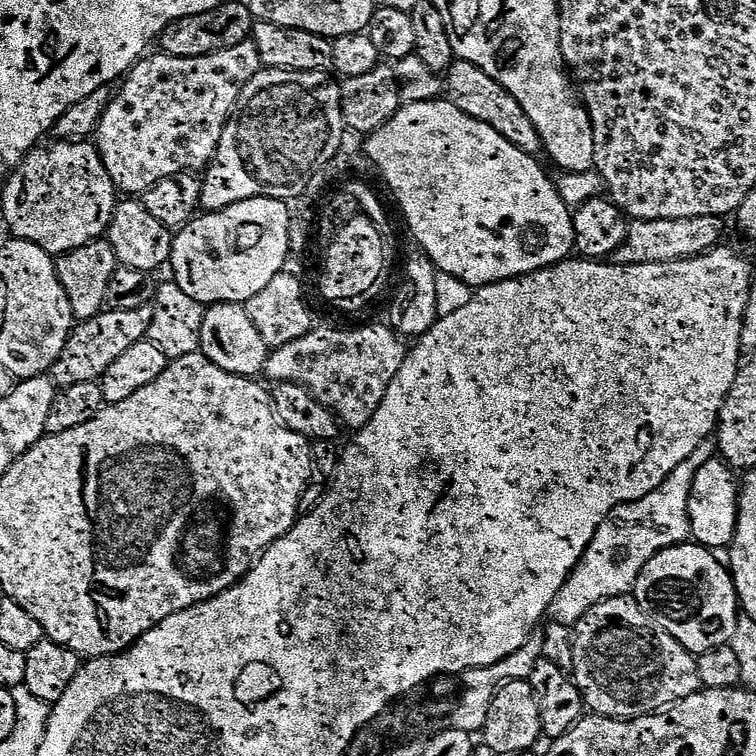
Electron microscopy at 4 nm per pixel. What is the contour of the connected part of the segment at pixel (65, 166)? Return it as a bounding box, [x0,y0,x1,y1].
[3,139,118,258]

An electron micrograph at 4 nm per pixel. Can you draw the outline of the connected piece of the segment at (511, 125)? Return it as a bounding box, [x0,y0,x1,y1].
[446,58,541,154]

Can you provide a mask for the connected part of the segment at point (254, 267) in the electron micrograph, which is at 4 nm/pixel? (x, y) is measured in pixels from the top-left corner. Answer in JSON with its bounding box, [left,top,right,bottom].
[170,196,290,305]

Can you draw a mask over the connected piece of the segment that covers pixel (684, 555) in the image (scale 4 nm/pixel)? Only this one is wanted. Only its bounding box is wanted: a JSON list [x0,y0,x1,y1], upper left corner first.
[634,542,741,657]

